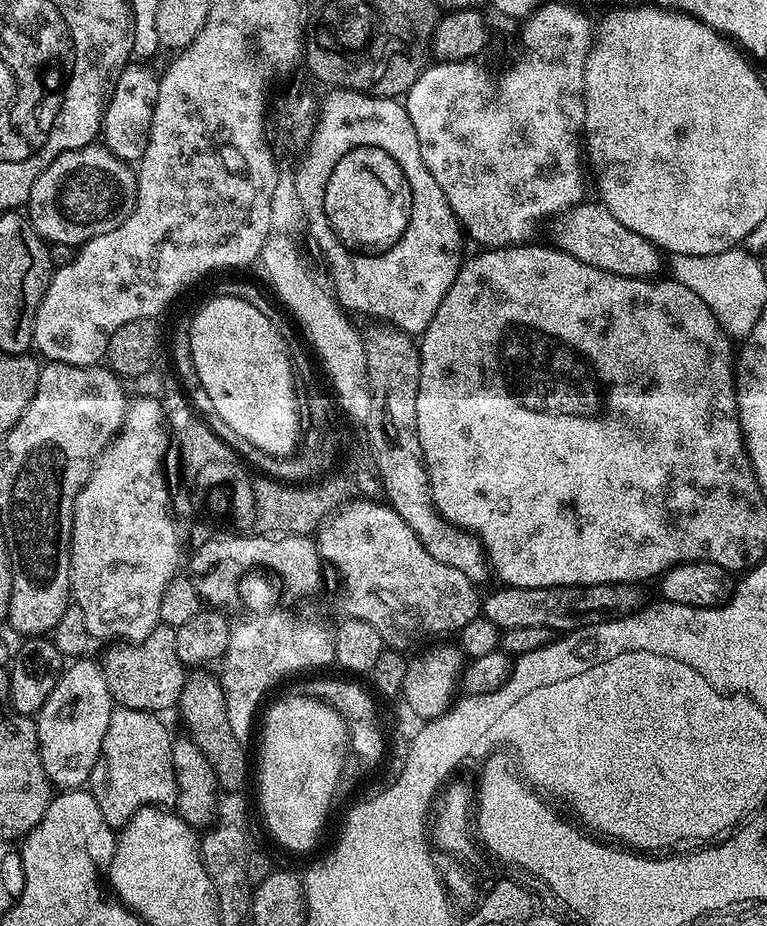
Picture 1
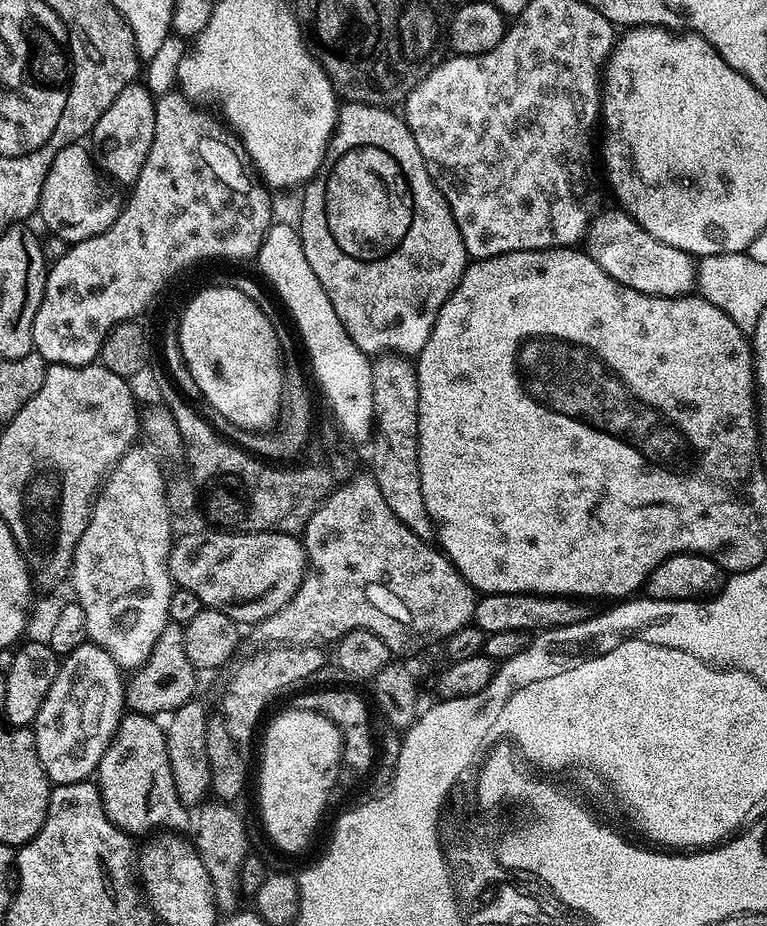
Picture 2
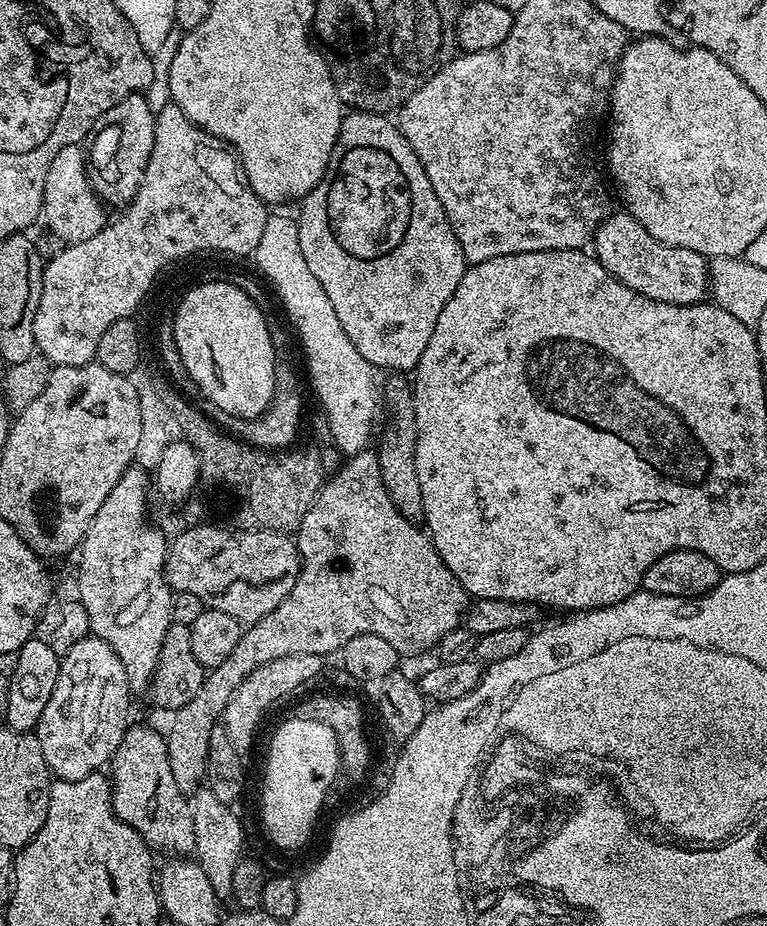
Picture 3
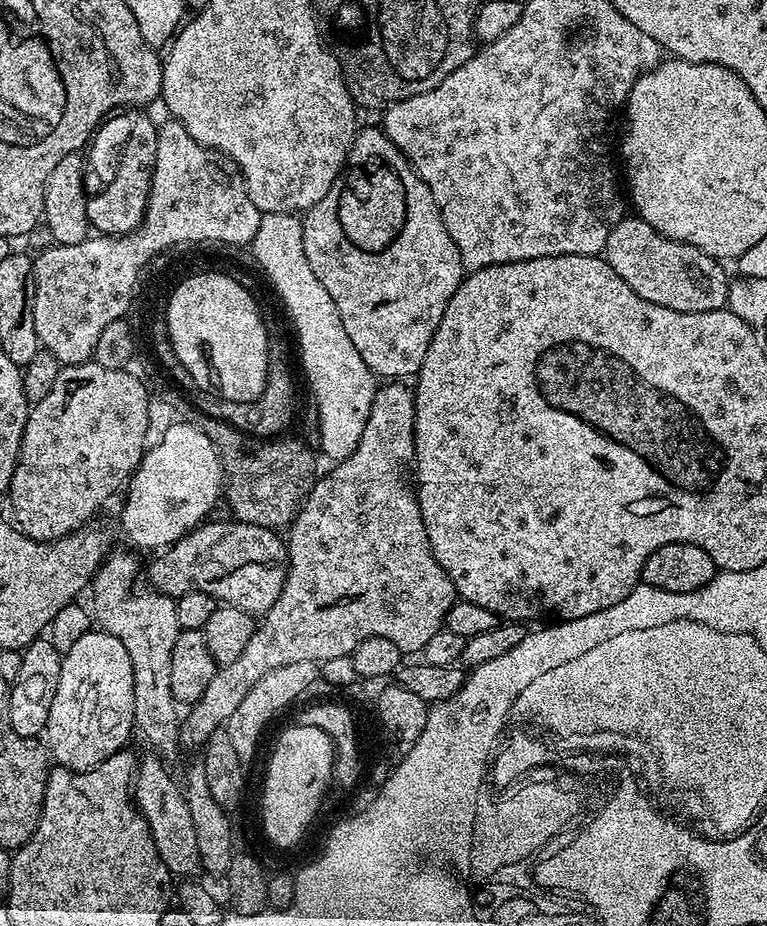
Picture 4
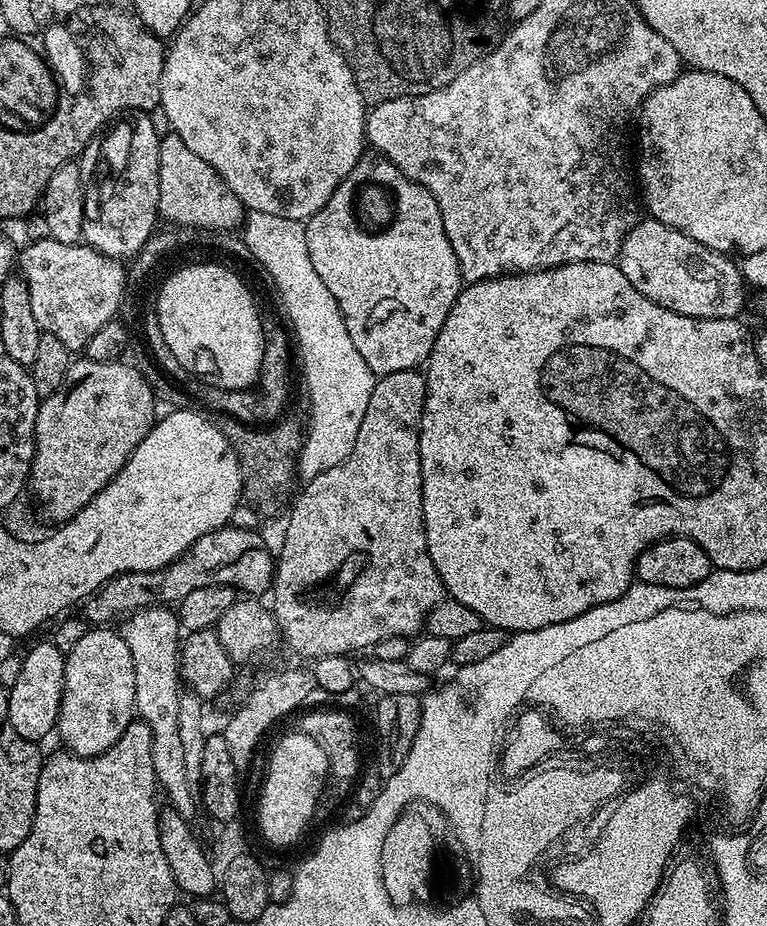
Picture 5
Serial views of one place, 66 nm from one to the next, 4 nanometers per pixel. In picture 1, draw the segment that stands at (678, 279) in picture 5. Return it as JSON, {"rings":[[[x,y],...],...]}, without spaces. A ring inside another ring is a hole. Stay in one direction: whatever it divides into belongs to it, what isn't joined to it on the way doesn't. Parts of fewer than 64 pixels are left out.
{"rings":[[[581,202],[563,217],[564,225],[560,228],[558,247],[566,254],[578,258],[578,262],[586,262],[595,268],[613,272],[619,276],[630,278],[652,278],[660,268],[661,249],[651,244],[642,234],[634,234],[634,230],[622,226],[614,214],[604,207],[603,203],[588,204]]]}

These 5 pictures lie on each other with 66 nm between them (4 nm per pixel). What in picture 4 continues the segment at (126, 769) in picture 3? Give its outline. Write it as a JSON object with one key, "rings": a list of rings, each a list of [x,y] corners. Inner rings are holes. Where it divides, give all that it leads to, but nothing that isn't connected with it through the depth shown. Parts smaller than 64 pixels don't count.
{"rings":[[[148,754],[138,764],[134,777],[134,803],[150,826],[150,834],[158,846],[158,854],[169,872],[176,878],[196,878],[201,875],[198,838],[194,834],[194,818],[190,818],[188,804],[184,801],[181,785],[168,774],[163,759]]]}

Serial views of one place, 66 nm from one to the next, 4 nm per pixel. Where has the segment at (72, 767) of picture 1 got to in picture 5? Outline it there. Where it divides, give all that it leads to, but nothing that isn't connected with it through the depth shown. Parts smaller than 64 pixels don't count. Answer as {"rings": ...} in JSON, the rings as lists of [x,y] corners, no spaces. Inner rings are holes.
{"rings":[[[92,626],[73,649],[66,654],[64,662],[64,693],[60,703],[60,717],[56,719],[55,731],[67,751],[75,756],[97,756],[134,723],[136,699],[134,690],[134,658],[130,658],[130,646],[123,635],[112,626]]]}

